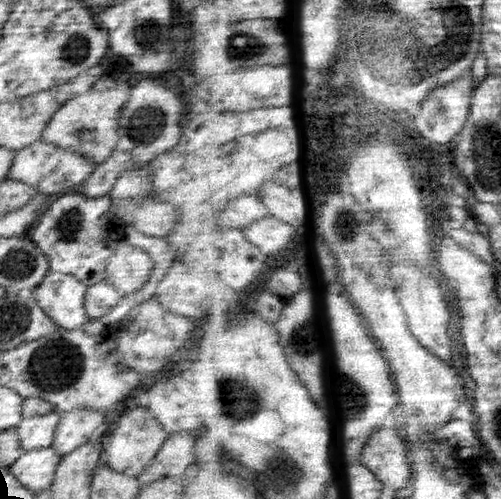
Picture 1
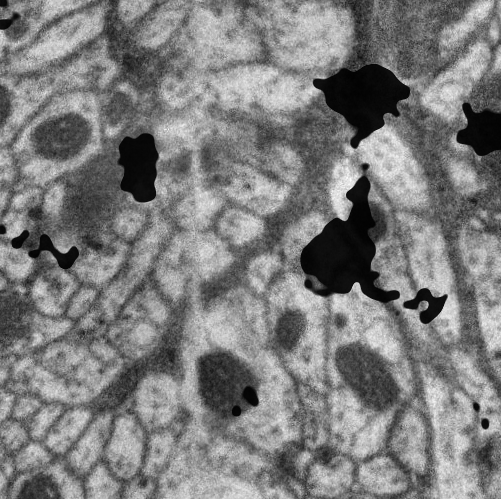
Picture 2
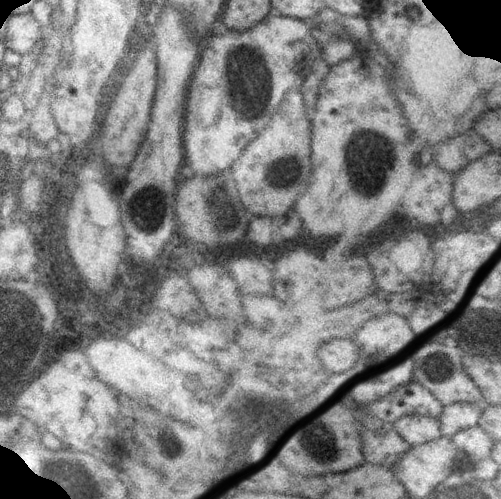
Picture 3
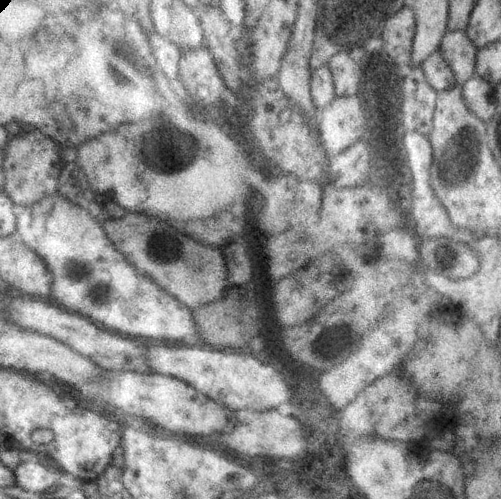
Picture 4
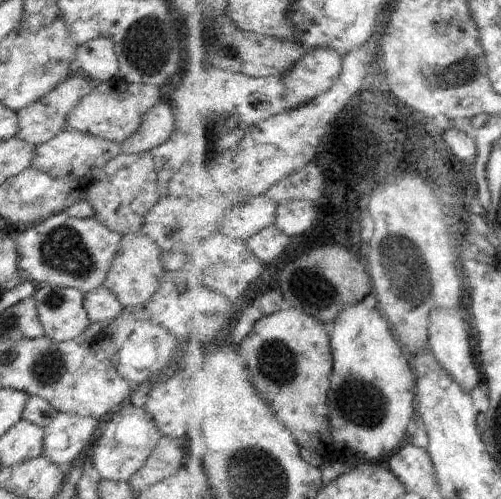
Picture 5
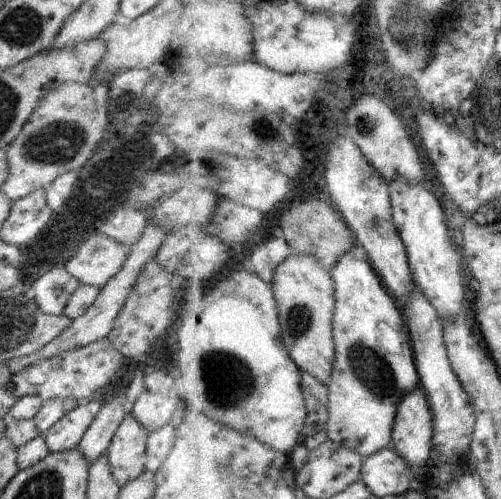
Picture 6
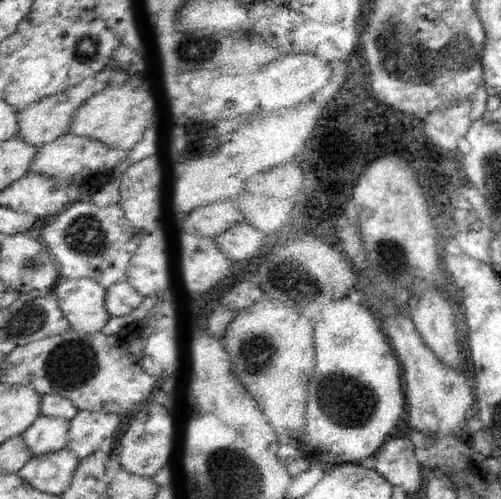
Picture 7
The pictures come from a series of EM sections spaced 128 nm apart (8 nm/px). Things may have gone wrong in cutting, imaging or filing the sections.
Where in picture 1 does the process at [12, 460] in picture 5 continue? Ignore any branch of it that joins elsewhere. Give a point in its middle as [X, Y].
[36, 434]

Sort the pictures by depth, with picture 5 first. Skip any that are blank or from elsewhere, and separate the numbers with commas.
5, 7, 1, 3, 2, 6, 4

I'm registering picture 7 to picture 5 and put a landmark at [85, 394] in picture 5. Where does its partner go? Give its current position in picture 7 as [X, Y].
[111, 392]

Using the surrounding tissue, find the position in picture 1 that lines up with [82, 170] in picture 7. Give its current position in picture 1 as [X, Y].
[74, 170]

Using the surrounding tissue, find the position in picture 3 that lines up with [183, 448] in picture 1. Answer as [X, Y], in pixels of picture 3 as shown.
[445, 149]

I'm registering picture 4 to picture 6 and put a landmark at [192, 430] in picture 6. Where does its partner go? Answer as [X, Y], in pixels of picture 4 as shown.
[151, 88]

